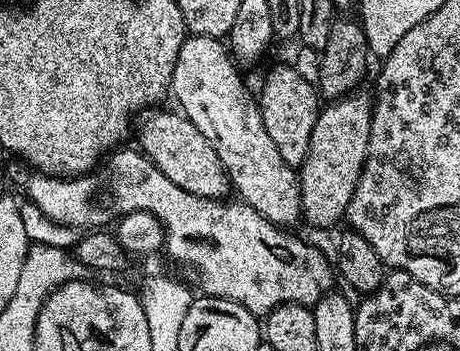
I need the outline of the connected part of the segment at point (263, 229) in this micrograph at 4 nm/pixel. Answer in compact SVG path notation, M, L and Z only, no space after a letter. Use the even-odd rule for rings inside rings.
M118 147L108 154L94 168L92 171L84 174L74 176L72 179L62 179L57 175L50 175L48 173L34 172L32 174L33 178L25 185L25 197L28 198L30 202L37 205L39 211L43 215L49 217L50 221L56 221L57 223L70 227L82 227L81 225L86 225L84 228L89 231L97 231L105 225L112 222L114 219L121 217L125 213L130 213L131 211L147 211L151 215L155 215L155 219L159 219L161 224L161 229L165 233L165 240L163 244L164 252L169 252L169 257L173 261L178 261L185 269L190 269L191 272L197 276L197 285L202 294L211 297L222 297L228 301L234 301L239 303L243 307L247 307L247 311L256 313L258 315L268 315L275 307L279 305L308 305L310 307L317 304L320 297L325 296L326 293L330 292L334 288L333 277L335 279L335 269L329 261L316 249L313 245L308 245L305 241L300 241L299 238L293 234L288 228L271 223L267 219L263 219L263 215L259 215L259 211L255 211L255 207L251 207L246 201L240 199L214 199L211 197L200 197L199 195L193 195L191 191L183 191L183 187L177 186L175 183L171 183L171 179L167 179L167 175L163 175L163 171L159 171L159 167L155 167L149 162L149 158L145 156L144 153L138 151L136 148L125 149L126 147Z

